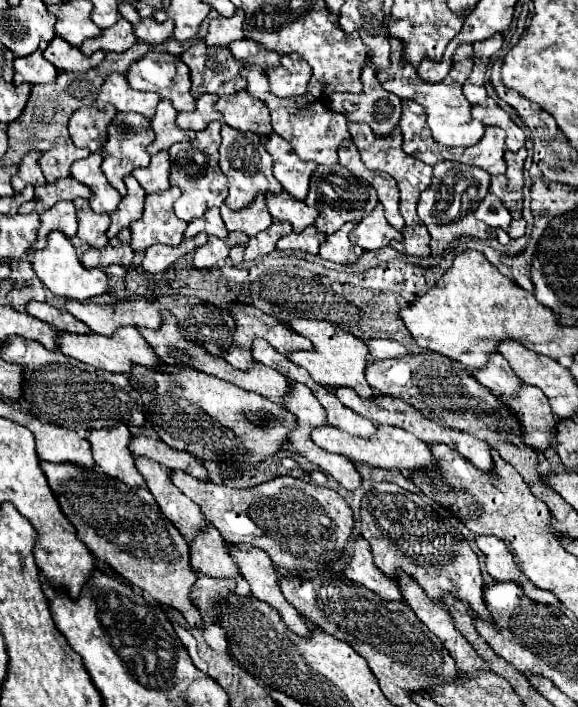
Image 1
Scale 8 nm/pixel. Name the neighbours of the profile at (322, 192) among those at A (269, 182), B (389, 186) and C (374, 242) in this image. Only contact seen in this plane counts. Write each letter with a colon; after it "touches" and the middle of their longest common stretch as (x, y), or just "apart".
A: apart
B: touches (372, 186)
C: touches (368, 213)

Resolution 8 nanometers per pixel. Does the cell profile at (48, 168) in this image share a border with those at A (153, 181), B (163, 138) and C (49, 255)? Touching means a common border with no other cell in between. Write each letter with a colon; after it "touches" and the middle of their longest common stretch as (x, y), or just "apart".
A: apart
B: apart
C: apart

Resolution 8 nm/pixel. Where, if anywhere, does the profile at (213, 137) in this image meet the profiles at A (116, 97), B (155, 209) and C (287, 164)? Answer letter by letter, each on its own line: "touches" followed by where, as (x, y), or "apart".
A: apart
B: touches (176, 201)
C: apart

